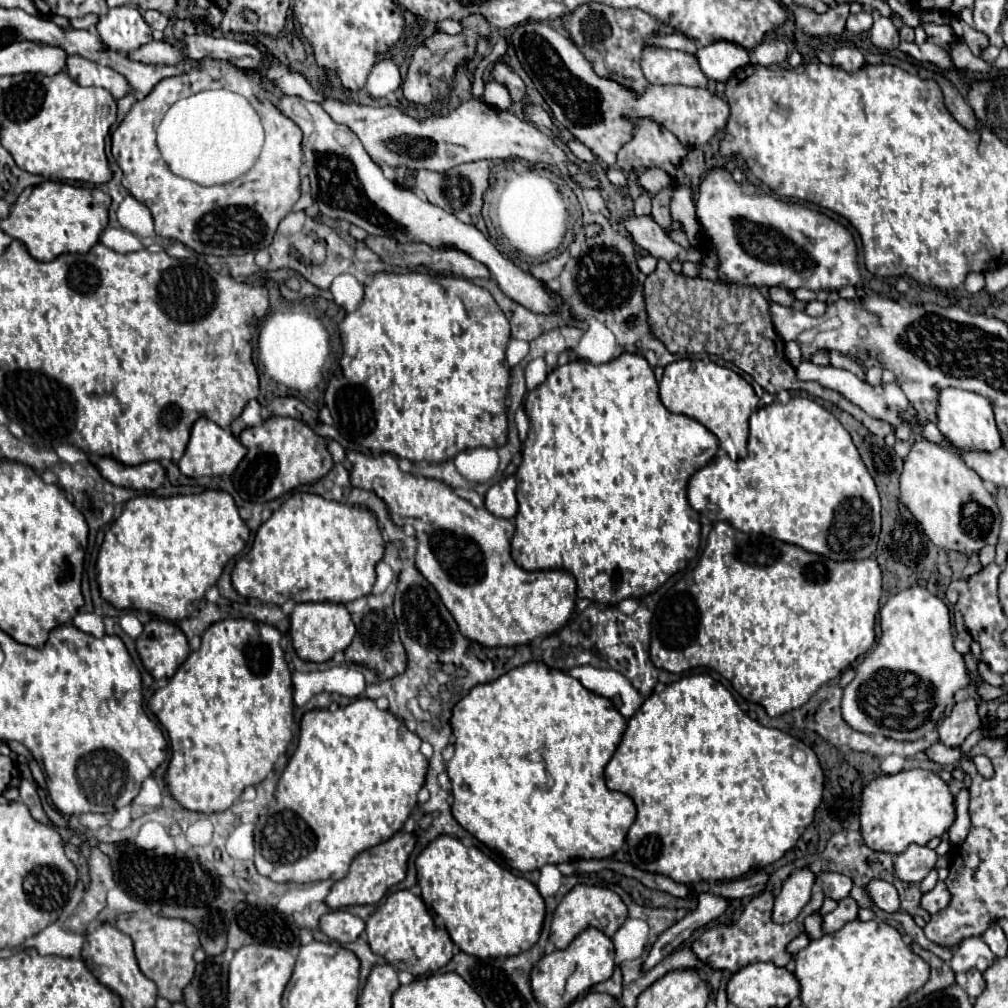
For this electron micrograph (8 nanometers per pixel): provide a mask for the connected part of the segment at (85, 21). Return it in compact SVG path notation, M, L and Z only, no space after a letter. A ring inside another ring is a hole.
M91 13L91 15L85 15L85 17L73 19L73 21L71 21L71 27L73 27L73 29L83 29L83 31L93 31L95 25L97 25L97 21L99 21L99 17Z

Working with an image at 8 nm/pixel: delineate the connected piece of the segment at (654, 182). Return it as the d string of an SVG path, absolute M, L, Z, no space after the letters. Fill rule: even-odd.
M647 169L645 173L637 175L637 183L647 193L657 195L661 189L665 189L669 185L669 175L667 173L659 173L657 169Z

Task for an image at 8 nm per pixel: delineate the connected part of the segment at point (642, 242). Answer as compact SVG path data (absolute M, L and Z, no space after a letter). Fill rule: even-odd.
M629 217L625 221L627 231L631 233L633 241L643 247L645 251L649 251L655 259L665 259L667 263L671 261L701 261L703 259L703 251L699 247L681 247L679 243L671 241L669 235L665 235L661 231L661 227L653 221L653 217Z

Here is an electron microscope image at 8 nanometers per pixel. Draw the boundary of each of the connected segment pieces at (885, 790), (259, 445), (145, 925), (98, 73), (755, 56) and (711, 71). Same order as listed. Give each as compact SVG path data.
M909 769L895 775L881 775L865 785L861 793L859 819L861 819L861 837L865 845L869 845L869 849L881 851L881 853L903 853L911 843L927 845L933 837L941 837L951 827L951 823L955 821L953 795L947 783L931 771Z
M269 417L255 429L245 429L239 439L247 447L247 455L233 473L233 485L239 497L251 503L273 501L299 485L317 483L333 467L327 439L317 435L305 421L293 417Z
M137 911L133 917L117 921L115 925L119 931L127 933L133 939L139 969L147 979L155 981L159 997L165 997L171 1003L181 1001L183 987L193 979L195 973L193 953L199 947L197 929L183 919L165 919L149 911Z
M71 55L67 59L67 69L65 69L79 85L95 85L95 87L103 87L107 89L115 99L121 99L123 95L131 93L131 85L129 81L113 71L111 67L105 67L105 65L99 65L95 61L89 61L85 57L77 57L77 55Z
M767 39L751 51L751 63L755 65L779 65L787 59L787 45L779 39Z
M715 41L707 47L701 47L697 49L695 57L699 59L703 73L709 79L723 81L723 83L733 75L735 69L745 67L749 63L747 51L741 45L729 41Z

